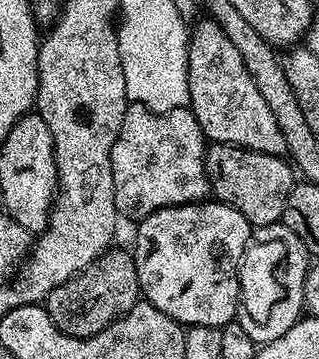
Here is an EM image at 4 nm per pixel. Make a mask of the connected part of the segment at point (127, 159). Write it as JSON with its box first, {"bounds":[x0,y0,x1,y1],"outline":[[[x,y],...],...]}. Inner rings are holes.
{"bounds":[111,103,211,221],"outline":[[[130,103],[111,149],[118,216],[140,221],[164,207],[208,200],[211,192],[205,172],[206,150],[206,137],[189,107],[162,113]]]}

